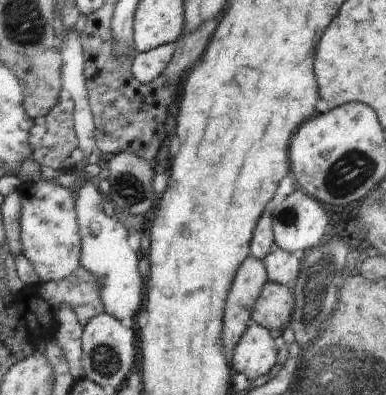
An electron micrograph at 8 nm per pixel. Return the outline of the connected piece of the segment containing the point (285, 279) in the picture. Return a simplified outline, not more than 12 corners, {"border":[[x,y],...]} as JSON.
{"border":[[276,248],[265,255],[268,280],[293,286],[300,255]]}

